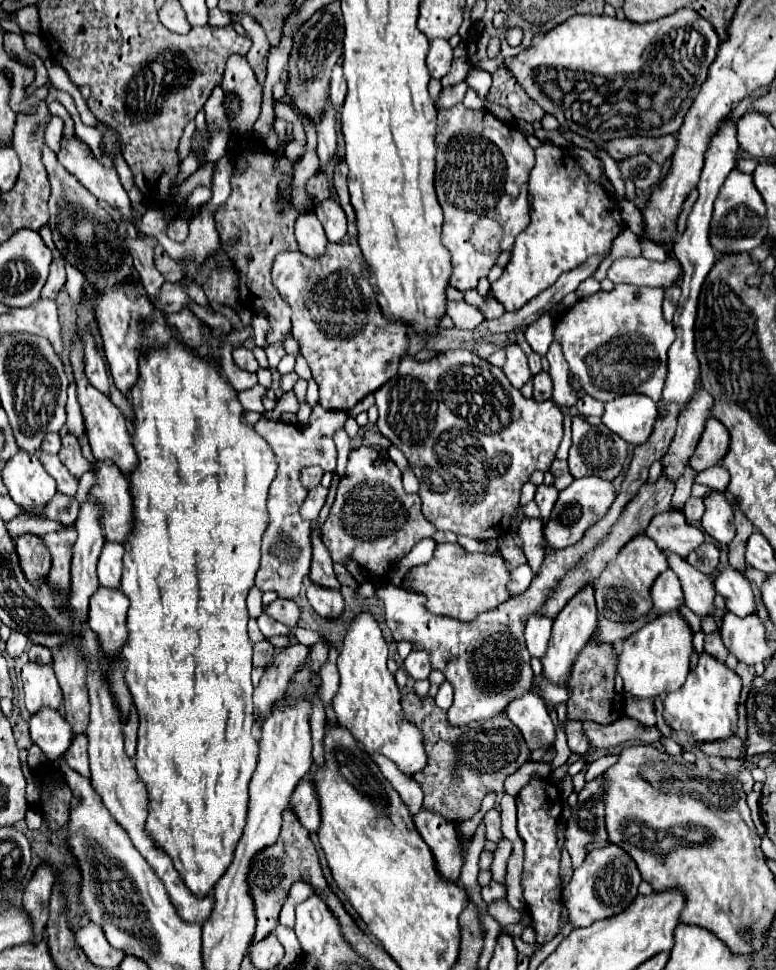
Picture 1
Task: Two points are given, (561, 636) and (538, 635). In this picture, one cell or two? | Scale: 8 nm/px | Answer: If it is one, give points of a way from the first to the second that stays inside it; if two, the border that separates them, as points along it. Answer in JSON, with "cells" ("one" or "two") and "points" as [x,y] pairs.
{"cells":"two","points":[[540,659],[544,656],[544,653],[546,652],[548,641],[551,637],[551,628],[553,627],[554,618]]}

